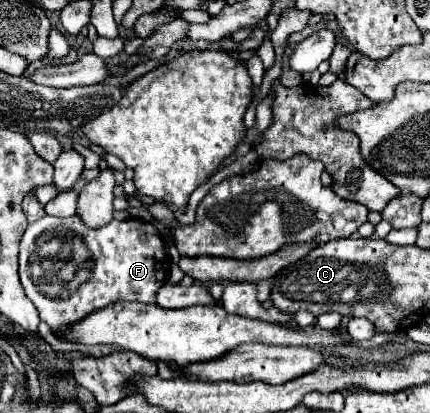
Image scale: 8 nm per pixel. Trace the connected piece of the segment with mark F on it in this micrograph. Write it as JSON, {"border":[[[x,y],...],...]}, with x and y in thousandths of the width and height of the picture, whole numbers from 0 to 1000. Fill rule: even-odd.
{"border":[[[181,521],[167,525],[98,525],[60,550],[47,584],[47,680],[65,724],[84,738],[93,772],[116,787],[121,801],[144,797],[209,763],[214,753],[256,738],[265,729],[330,729],[358,734],[363,705],[386,685],[391,613],[363,550],[330,530],[260,530],[233,554],[205,554]]]}

